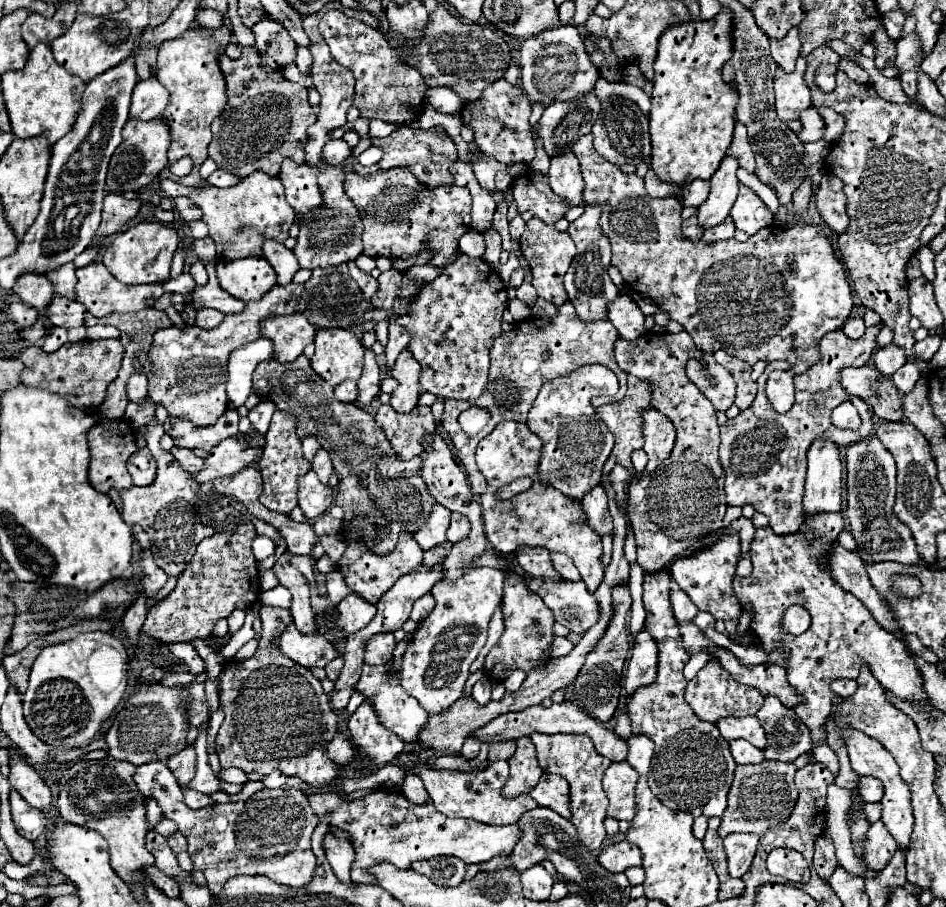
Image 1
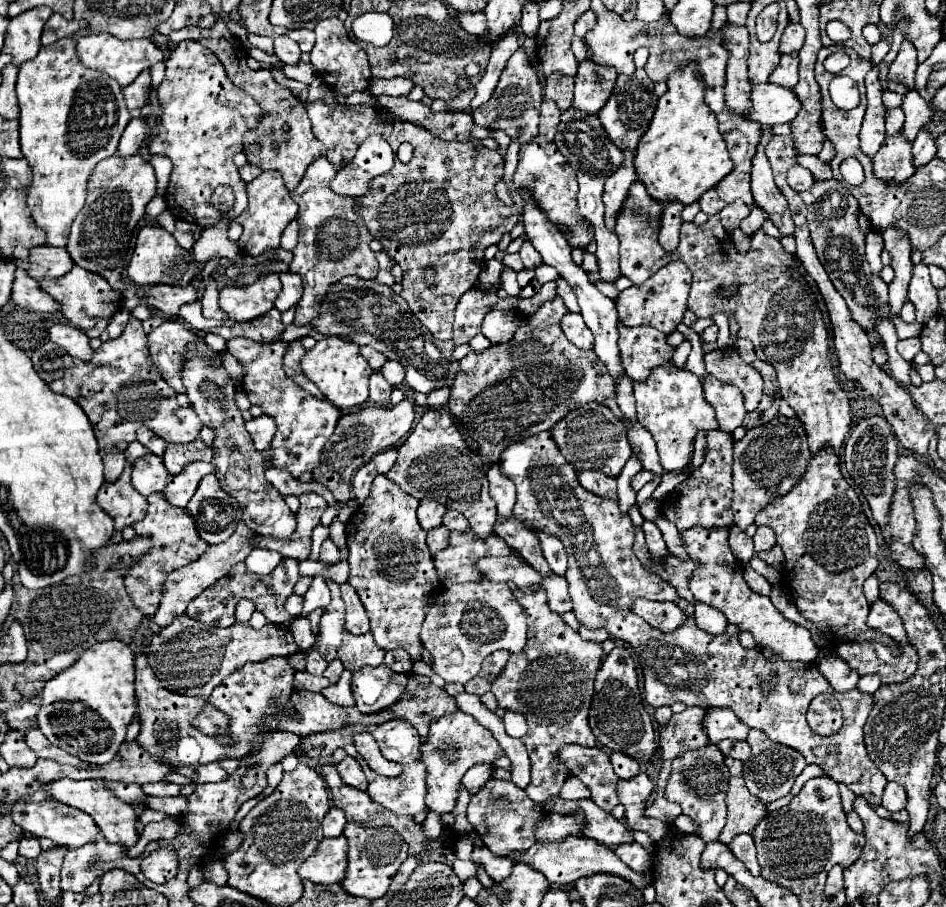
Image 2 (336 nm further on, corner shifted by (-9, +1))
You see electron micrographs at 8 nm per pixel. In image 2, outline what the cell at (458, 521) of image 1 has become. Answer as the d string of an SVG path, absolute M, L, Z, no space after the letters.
M448 509L446 515L444 515L444 525L450 529L450 531L466 531L468 529L468 519L456 511L456 509Z

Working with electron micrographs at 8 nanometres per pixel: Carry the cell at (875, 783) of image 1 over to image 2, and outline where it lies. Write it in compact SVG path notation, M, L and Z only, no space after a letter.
M888 783L886 791L882 795L882 807L888 809L890 813L902 811L906 807L906 791L898 783Z

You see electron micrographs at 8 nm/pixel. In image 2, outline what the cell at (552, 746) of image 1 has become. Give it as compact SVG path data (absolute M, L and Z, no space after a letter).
M568 745L560 749L560 761L592 791L592 801L598 807L612 811L618 805L618 775L614 773L612 763L602 749Z

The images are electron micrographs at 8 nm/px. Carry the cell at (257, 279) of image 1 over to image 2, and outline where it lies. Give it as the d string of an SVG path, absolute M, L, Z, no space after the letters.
M270 273L248 287L224 287L220 291L220 309L232 321L252 321L274 307L278 293L280 279L276 273Z

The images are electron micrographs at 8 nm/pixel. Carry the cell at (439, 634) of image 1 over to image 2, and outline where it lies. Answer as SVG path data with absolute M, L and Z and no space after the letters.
M462 583L444 589L426 615L422 641L432 653L432 671L446 683L466 683L478 671L482 661L496 649L520 653L526 647L526 615L506 583Z

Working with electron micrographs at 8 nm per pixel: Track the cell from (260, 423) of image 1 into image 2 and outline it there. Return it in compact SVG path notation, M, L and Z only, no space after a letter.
M260 415L260 417L246 421L246 431L250 433L256 451L264 451L270 447L272 435L276 431L276 423L272 423L272 419L268 415Z

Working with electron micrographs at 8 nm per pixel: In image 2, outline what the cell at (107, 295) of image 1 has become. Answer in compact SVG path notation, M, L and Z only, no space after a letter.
M76 265L58 279L42 279L40 289L58 301L60 313L78 329L92 329L94 319L112 317L114 311L118 311L118 291L112 291L106 279L100 279Z

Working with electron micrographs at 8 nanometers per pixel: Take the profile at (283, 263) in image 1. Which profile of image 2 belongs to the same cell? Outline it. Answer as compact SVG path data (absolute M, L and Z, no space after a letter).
M282 273L280 281L282 281L282 291L280 291L274 307L284 313L290 307L298 305L300 297L302 297L302 277L300 275L292 275L292 273Z

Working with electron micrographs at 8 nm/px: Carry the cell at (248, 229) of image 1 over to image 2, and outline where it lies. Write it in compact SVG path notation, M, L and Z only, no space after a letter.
M264 171L260 177L250 181L246 185L246 193L248 193L248 207L238 219L240 225L244 227L244 233L238 241L238 247L248 255L260 255L268 247L278 247L280 245L280 235L286 229L286 225L292 219L296 219L298 205L294 203L288 189L284 187L282 175L276 173L276 171Z

